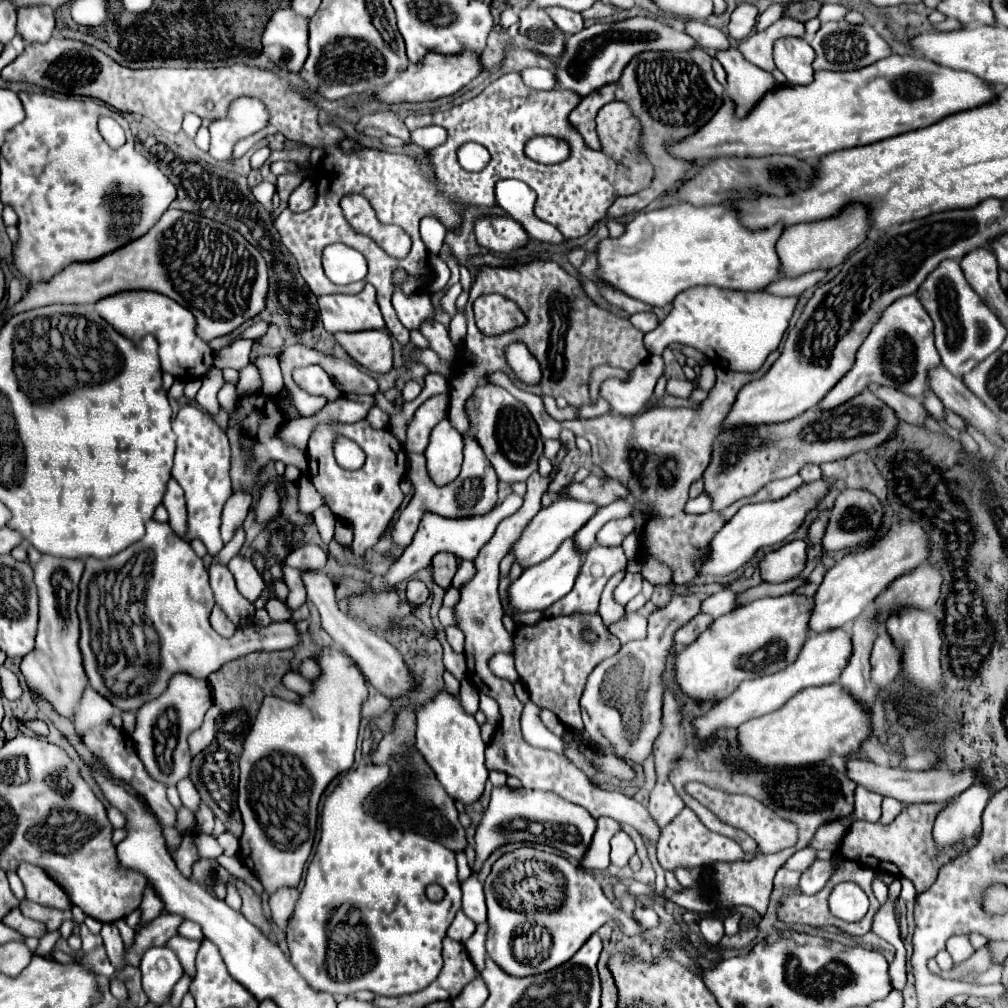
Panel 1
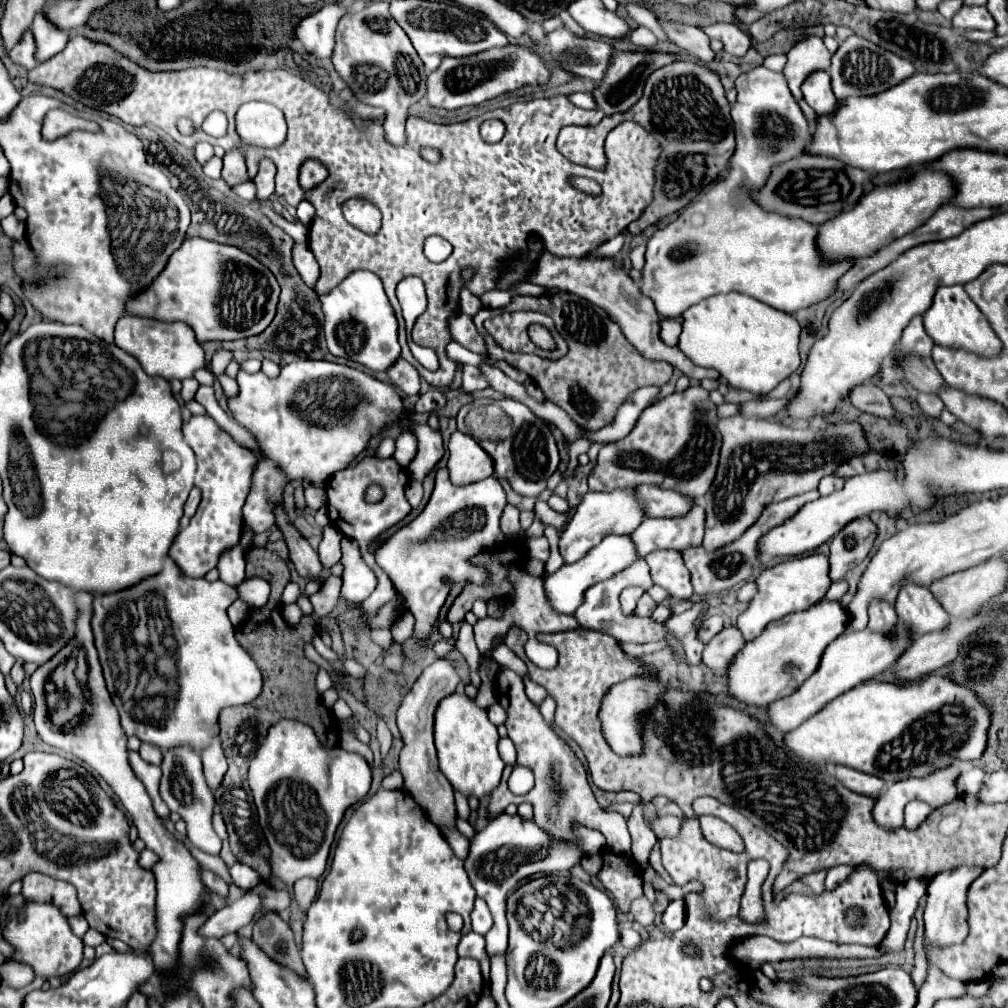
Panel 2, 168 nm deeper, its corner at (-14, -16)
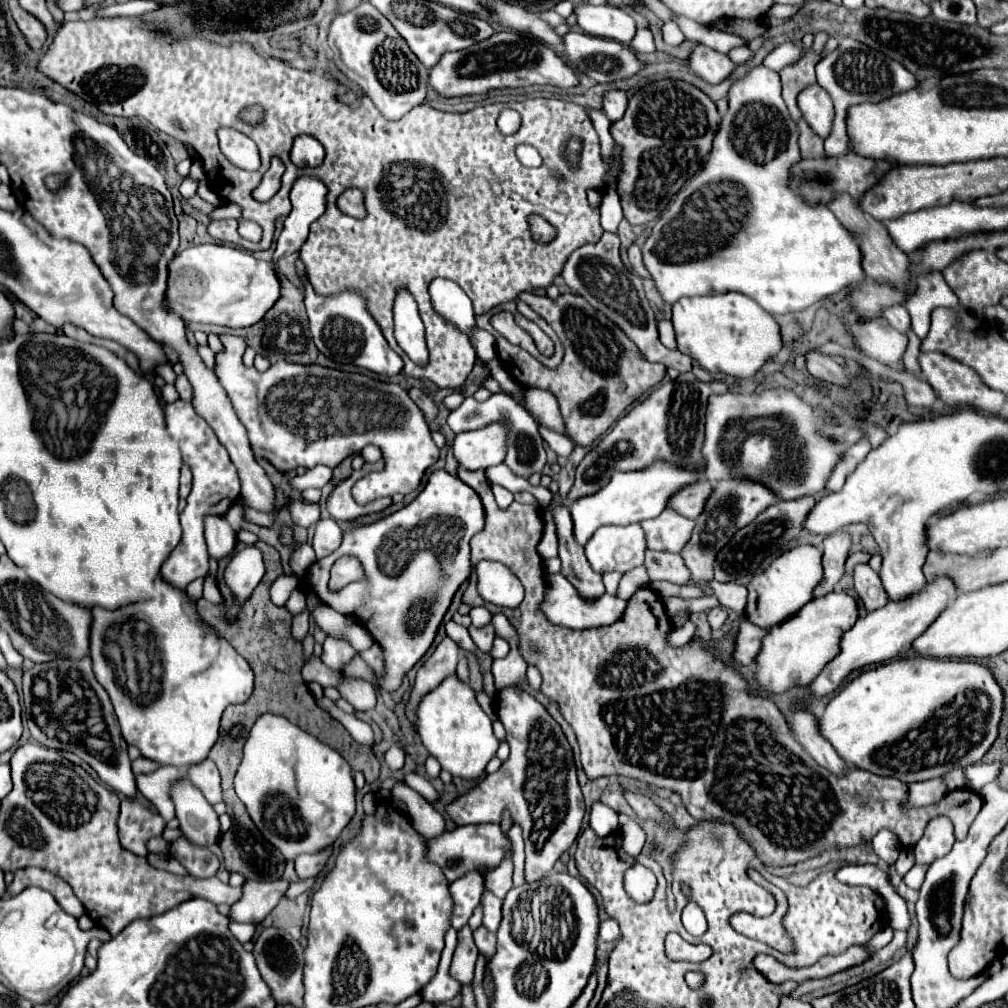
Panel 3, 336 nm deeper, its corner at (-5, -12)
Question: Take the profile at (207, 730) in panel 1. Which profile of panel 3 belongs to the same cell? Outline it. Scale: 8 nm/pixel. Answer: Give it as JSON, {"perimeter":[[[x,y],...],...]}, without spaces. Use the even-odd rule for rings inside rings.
{"perimeter":[[[203,760],[201,764],[193,764],[187,770],[189,780],[203,792],[209,804],[221,802],[221,786],[219,786],[219,770],[213,760]]]}

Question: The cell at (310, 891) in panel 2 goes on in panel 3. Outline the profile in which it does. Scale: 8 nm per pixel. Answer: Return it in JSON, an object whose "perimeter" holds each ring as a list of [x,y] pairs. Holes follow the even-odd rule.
{"perimeter":[[[323,850],[323,852],[317,852],[317,854],[301,854],[297,860],[295,860],[295,872],[299,876],[299,880],[307,880],[307,878],[313,878],[317,876],[323,866],[327,864],[327,858],[329,858],[331,850]]]}

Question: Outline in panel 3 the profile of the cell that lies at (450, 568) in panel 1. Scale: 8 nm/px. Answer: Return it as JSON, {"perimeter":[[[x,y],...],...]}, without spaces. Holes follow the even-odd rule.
{"perimeter":[[[459,466],[459,478],[481,496],[485,506],[485,528],[471,538],[471,558],[475,558],[475,562],[497,560],[505,564],[525,588],[525,598],[517,608],[503,608],[485,602],[477,594],[475,580],[471,580],[461,602],[481,604],[489,612],[503,612],[515,626],[521,656],[529,666],[535,666],[541,672],[541,692],[559,706],[561,716],[571,724],[577,736],[581,764],[589,780],[603,776],[629,776],[645,782],[647,786],[667,788],[681,796],[683,806],[695,820],[721,818],[735,824],[741,836],[755,846],[759,858],[767,866],[791,866],[819,856],[831,848],[861,846],[873,840],[881,828],[893,832],[899,842],[909,848],[919,842],[929,820],[935,816],[947,816],[953,822],[955,840],[965,840],[969,826],[983,804],[977,792],[967,788],[953,790],[935,804],[903,810],[903,802],[907,800],[907,784],[901,780],[875,776],[865,770],[849,770],[843,776],[833,776],[821,768],[801,748],[801,744],[797,744],[777,706],[769,698],[749,692],[749,684],[739,676],[737,670],[725,664],[715,668],[715,656],[699,642],[691,642],[683,648],[671,648],[665,642],[667,634],[671,632],[671,622],[665,614],[661,598],[651,588],[639,588],[629,598],[621,620],[611,626],[569,630],[549,624],[539,612],[545,580],[541,556],[535,550],[543,532],[543,520],[537,508],[513,502],[507,510],[499,510],[483,470],[471,472]],[[615,656],[619,656],[617,662],[613,662]],[[787,740],[793,740],[793,744],[787,746]]]}

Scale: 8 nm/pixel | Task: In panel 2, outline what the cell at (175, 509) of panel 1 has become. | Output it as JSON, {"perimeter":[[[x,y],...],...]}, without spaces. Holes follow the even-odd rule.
{"perimeter":[[[192,488],[190,490],[190,496],[188,496],[188,500],[186,500],[186,506],[184,506],[184,514],[186,516],[194,516],[194,512],[196,512],[196,508],[198,508],[198,504],[200,504],[200,488]]]}

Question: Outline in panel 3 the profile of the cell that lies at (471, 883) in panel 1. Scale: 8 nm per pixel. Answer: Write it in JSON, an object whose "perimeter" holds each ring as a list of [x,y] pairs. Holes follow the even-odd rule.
{"perimeter":[[[469,872],[467,876],[451,882],[449,890],[451,890],[453,902],[455,902],[451,926],[455,930],[461,930],[469,922],[469,918],[473,916],[475,908],[479,906],[481,888],[483,888],[483,876],[477,872]]]}

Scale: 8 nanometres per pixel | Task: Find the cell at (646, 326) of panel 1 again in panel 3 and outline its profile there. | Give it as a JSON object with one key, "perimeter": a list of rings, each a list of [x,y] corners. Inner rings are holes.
{"perimeter":[[[663,318],[659,320],[659,336],[661,336],[661,342],[667,346],[667,348],[675,348],[675,332],[673,332],[673,324],[671,320]]]}

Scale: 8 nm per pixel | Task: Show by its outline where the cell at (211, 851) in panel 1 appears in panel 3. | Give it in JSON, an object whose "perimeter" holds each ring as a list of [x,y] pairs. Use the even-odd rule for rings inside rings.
{"perimeter":[[[181,776],[171,786],[171,800],[175,804],[175,816],[185,838],[197,846],[211,846],[219,838],[219,820],[213,806],[201,796],[199,788],[189,784],[187,776]]]}

